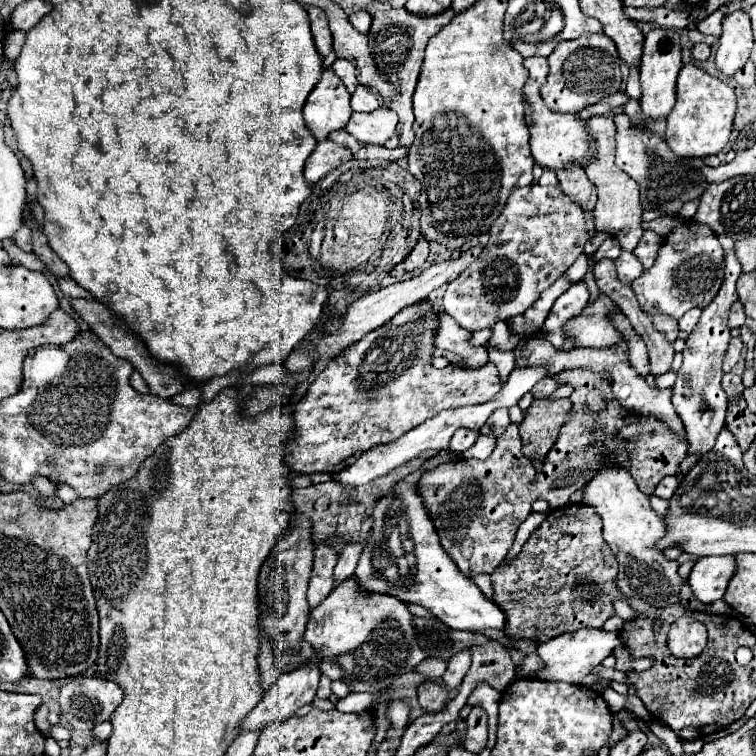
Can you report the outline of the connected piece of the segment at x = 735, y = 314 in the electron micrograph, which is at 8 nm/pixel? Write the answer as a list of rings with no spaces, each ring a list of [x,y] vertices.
[[[734,302],[730,308],[730,320],[728,320],[730,328],[742,328],[746,324],[746,314],[744,314],[744,306],[742,302]]]

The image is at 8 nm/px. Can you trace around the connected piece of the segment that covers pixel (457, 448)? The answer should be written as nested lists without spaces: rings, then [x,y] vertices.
[[[466,428],[456,430],[456,434],[450,440],[450,452],[460,454],[460,452],[468,450],[476,442],[476,438],[478,438],[478,434],[474,430],[466,430]]]

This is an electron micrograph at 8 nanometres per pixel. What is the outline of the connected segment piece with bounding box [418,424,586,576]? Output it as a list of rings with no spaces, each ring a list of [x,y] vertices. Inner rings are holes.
[[[512,424],[498,438],[496,450],[490,454],[490,458],[486,458],[486,460],[464,460],[462,458],[462,460],[456,460],[450,464],[440,464],[440,466],[428,470],[420,478],[418,488],[420,488],[420,496],[424,498],[424,504],[430,512],[430,516],[434,520],[442,548],[446,550],[446,554],[452,558],[452,562],[458,566],[458,570],[464,576],[472,576],[472,574],[492,574],[500,566],[500,562],[506,558],[508,550],[512,548],[518,526],[532,512],[534,500],[538,500],[538,498],[548,500],[552,510],[566,506],[570,500],[570,494],[574,494],[576,490],[586,486],[586,482],[574,482],[574,478],[578,478],[578,474],[574,474],[574,466],[562,466],[562,458],[558,458],[558,462],[554,462],[554,450],[548,452],[542,472],[536,474],[532,462],[526,456],[522,456],[522,452],[520,452],[518,426]],[[534,476],[538,476],[536,482],[532,482]]]

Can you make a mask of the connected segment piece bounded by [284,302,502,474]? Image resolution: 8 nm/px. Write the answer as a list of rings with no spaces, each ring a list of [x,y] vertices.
[[[420,302],[400,310],[390,322],[354,342],[350,350],[342,350],[338,358],[332,358],[308,384],[306,394],[294,408],[294,436],[284,444],[284,462],[304,474],[338,474],[346,466],[352,466],[370,446],[394,442],[446,408],[482,404],[494,398],[502,388],[502,380],[492,362],[482,370],[456,370],[452,366],[436,370],[432,366],[434,330],[438,330],[438,310],[428,302]]]

